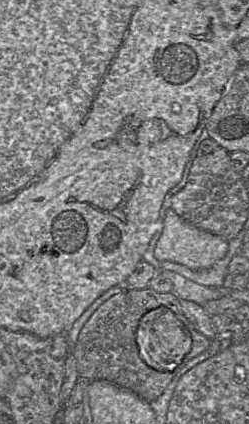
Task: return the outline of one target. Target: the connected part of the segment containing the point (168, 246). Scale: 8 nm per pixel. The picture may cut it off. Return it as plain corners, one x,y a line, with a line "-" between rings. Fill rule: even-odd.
169,208
165,213
162,233
156,243
154,257
160,262
169,261
191,269
206,269
222,259
227,251
226,239
188,223

